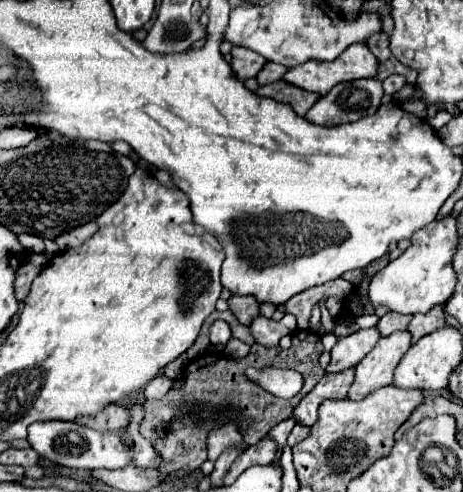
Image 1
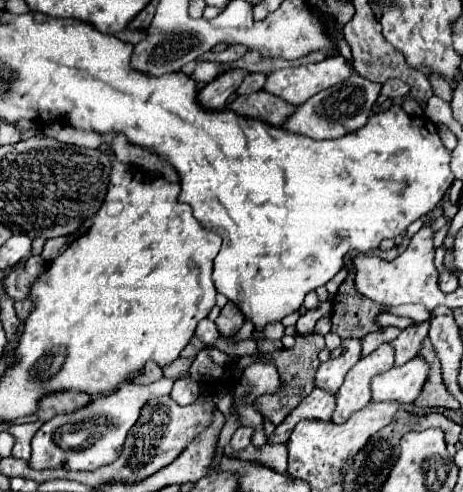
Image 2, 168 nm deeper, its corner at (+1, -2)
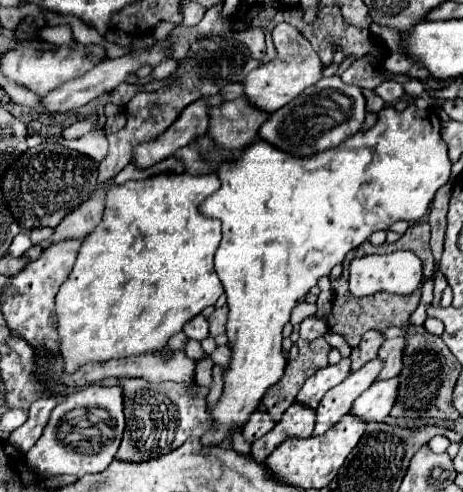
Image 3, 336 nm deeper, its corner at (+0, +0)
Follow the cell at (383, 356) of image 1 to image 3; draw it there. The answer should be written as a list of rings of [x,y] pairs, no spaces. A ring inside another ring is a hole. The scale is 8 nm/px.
[[[373,359],[365,367],[361,367],[359,371],[351,373],[343,383],[329,389],[325,393],[325,397],[321,399],[319,407],[315,409],[317,411],[317,421],[315,421],[313,435],[323,435],[345,413],[349,413],[353,401],[375,381],[381,367],[383,367],[383,363],[379,359]]]

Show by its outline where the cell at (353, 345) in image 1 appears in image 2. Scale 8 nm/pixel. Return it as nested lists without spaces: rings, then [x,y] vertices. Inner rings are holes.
[[[344,339],[342,345],[330,353],[330,359],[326,363],[320,363],[316,373],[316,387],[322,387],[326,391],[338,391],[344,383],[346,373],[360,359],[360,355],[360,339]]]

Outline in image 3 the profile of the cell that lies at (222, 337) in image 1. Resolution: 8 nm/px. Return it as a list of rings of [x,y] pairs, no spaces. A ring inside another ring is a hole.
[[[197,315],[193,317],[185,327],[183,327],[183,333],[189,337],[189,339],[205,339],[209,335],[209,325],[207,325],[207,319],[203,315]]]

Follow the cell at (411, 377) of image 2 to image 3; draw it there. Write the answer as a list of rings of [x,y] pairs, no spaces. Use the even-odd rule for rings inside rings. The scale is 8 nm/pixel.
[[[397,377],[395,379],[385,379],[385,381],[375,381],[363,395],[359,395],[351,407],[351,415],[365,421],[365,423],[381,423],[397,397]]]

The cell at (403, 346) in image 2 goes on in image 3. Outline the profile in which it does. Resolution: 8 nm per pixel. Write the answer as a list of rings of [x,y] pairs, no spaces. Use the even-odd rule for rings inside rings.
[[[397,337],[397,339],[387,339],[381,349],[379,349],[379,359],[385,363],[381,373],[377,375],[377,381],[381,379],[391,379],[391,377],[397,377],[399,371],[401,371],[401,351],[403,351],[403,345],[405,345],[405,339],[403,337]]]

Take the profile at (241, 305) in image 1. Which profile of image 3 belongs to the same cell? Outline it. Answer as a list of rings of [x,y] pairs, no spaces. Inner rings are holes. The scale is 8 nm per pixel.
[[[227,307],[215,309],[207,321],[209,321],[209,335],[215,339],[215,343],[217,343],[217,345],[225,345],[225,343],[227,343],[227,335],[225,335]]]

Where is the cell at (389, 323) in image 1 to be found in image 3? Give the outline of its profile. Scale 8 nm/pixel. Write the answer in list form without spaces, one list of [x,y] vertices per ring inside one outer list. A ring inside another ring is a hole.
[[[367,331],[361,339],[361,343],[351,351],[351,371],[361,369],[365,363],[377,357],[377,351],[383,343],[383,335],[379,331]]]

